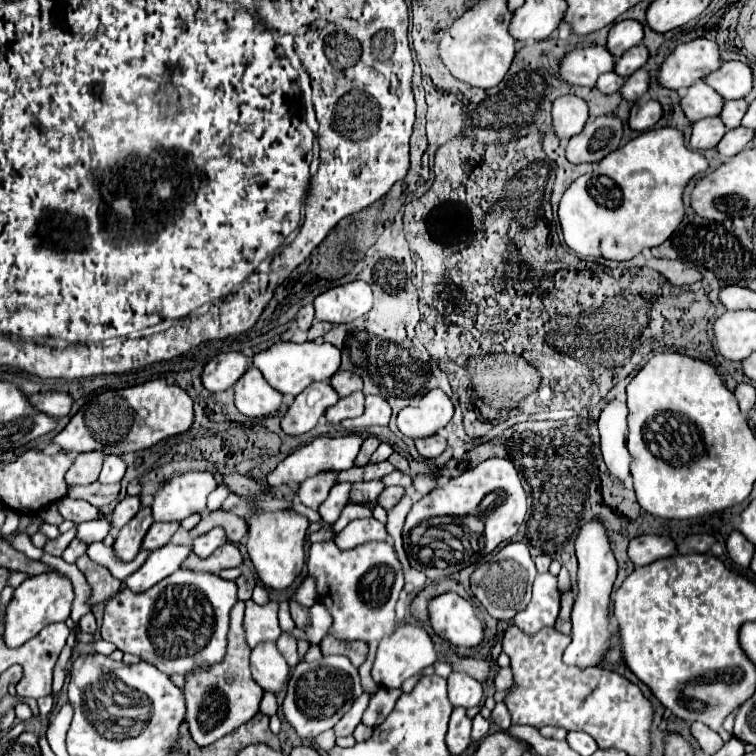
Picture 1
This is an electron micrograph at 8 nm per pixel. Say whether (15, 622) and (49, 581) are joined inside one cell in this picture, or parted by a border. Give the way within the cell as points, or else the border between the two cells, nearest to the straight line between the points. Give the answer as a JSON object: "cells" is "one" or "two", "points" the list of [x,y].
{"cells":"one","points":[[41,606]]}

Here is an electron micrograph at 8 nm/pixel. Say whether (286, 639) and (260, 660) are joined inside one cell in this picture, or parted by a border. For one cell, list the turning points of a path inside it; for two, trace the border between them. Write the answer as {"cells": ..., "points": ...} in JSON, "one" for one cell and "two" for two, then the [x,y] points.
{"cells":"two","points":[[276,643],[276,646],[278,647],[280,654],[284,656],[286,662],[291,666],[291,669]]}

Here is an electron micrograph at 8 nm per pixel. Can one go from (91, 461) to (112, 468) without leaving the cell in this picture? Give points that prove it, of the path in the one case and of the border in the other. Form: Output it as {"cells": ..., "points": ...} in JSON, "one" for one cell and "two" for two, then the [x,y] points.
{"cells":"two","points":[[97,481],[102,469],[104,456]]}

